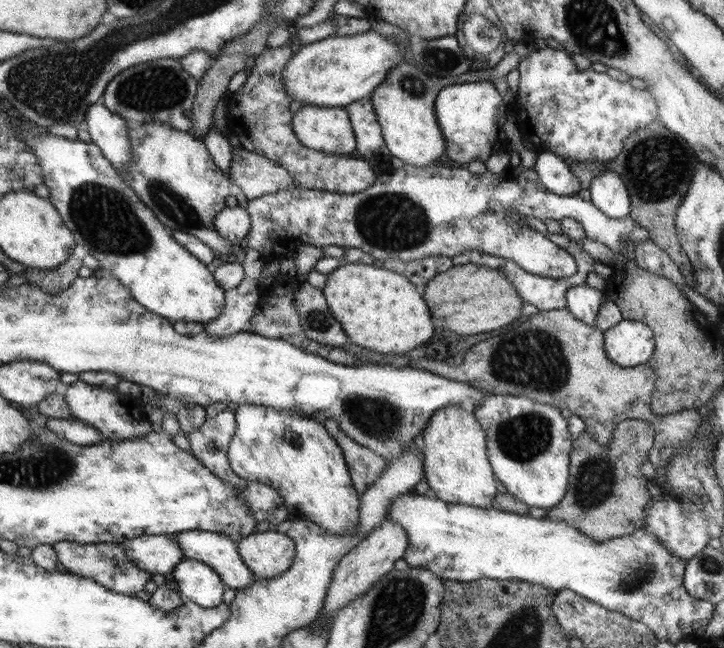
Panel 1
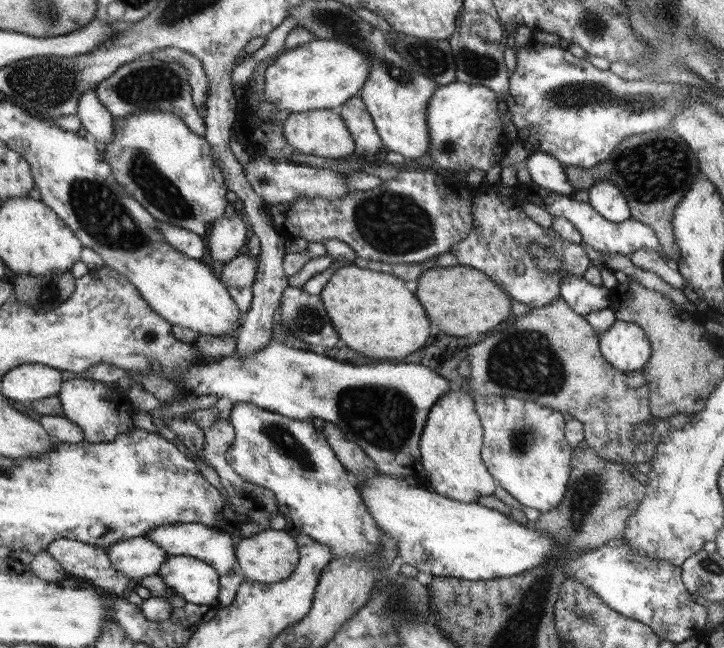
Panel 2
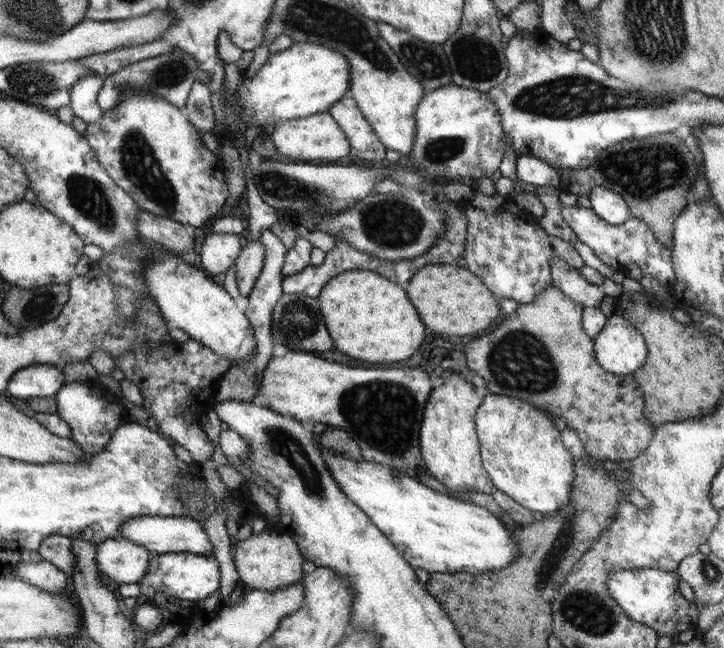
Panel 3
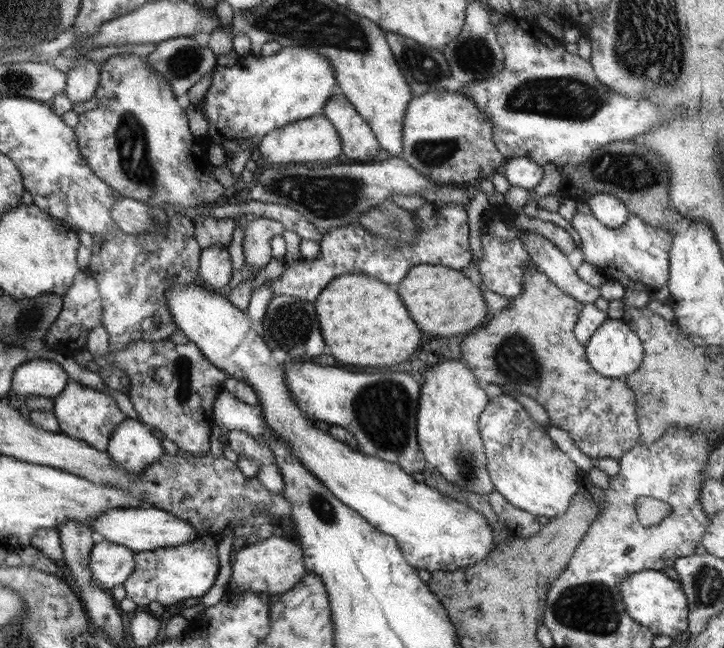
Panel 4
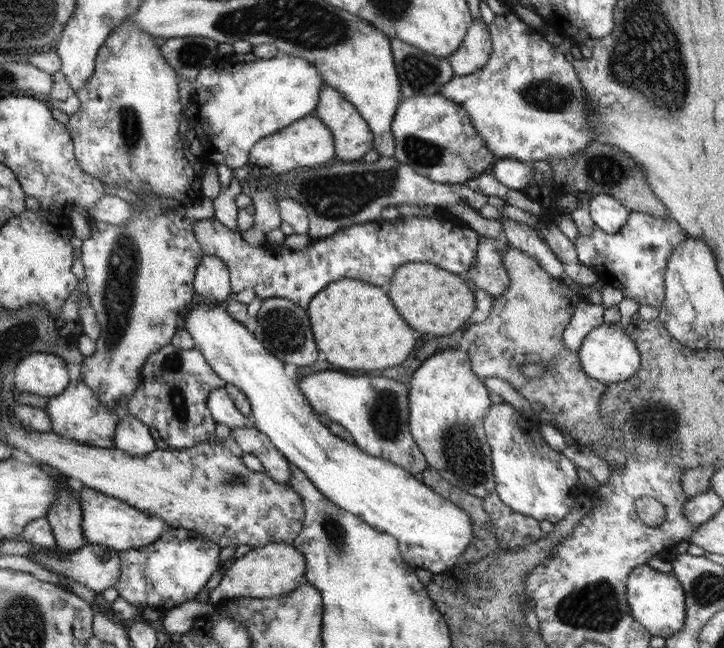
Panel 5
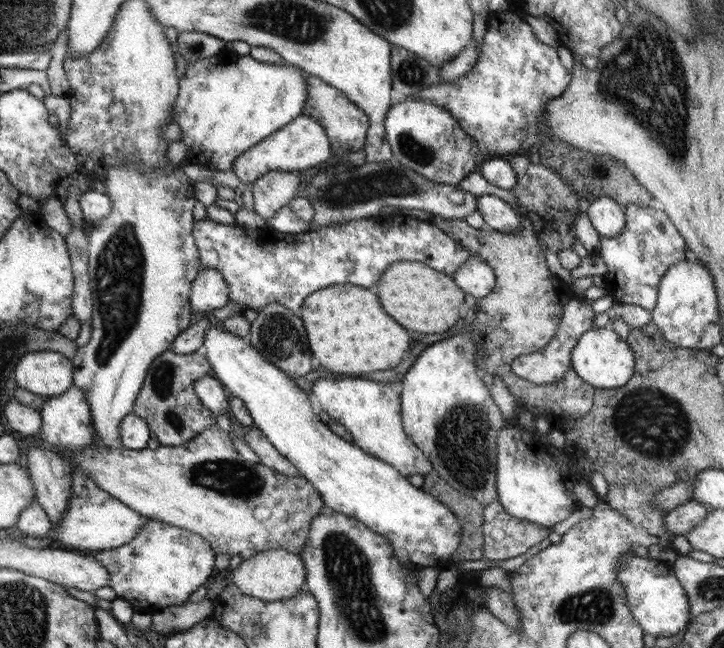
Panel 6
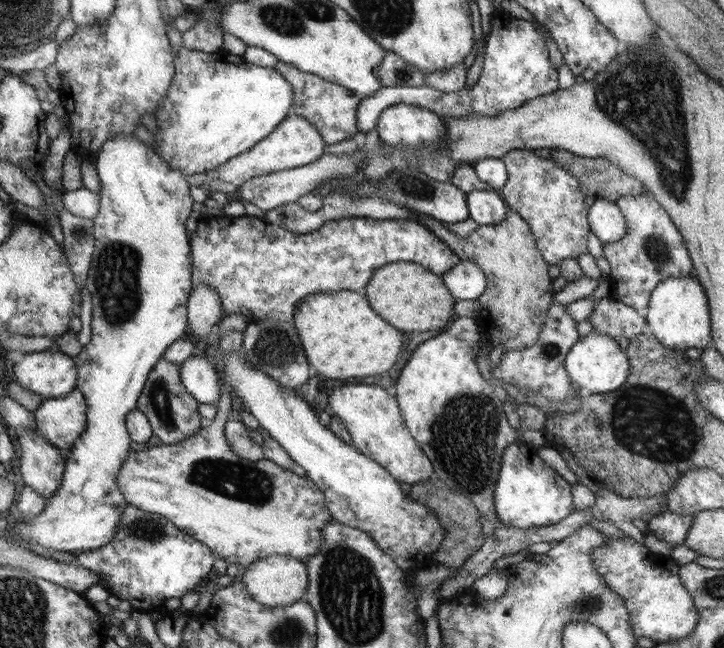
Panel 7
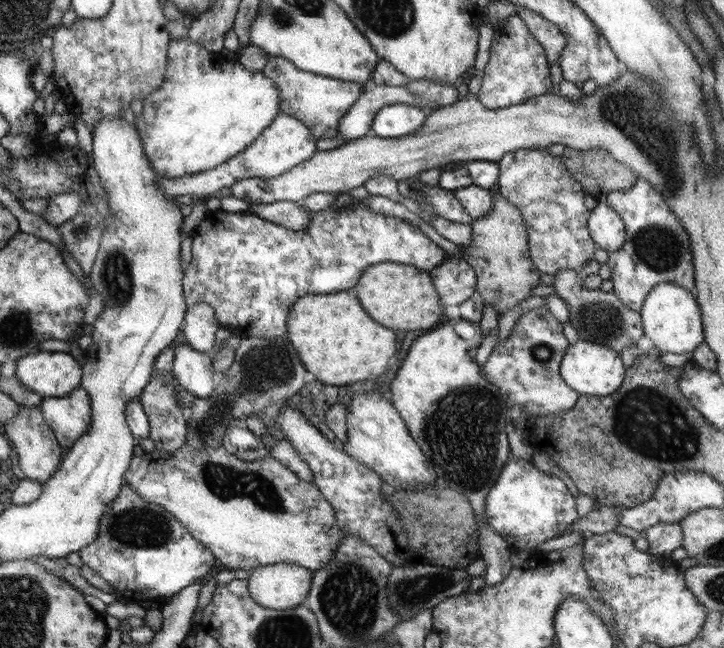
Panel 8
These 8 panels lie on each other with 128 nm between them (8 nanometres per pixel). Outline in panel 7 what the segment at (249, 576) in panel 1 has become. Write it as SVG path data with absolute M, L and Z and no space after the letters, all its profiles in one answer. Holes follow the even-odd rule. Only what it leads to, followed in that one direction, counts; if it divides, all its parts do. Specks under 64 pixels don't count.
M116 136L106 140L96 158L100 178L101 210L93 218L96 242L86 286L92 296L92 336L74 357L79 367L78 390L88 402L88 426L73 444L61 487L46 500L44 510L32 520L15 524L14 542L25 540L44 548L72 551L94 551L105 547L118 532L118 524L125 511L125 494L118 485L118 474L130 454L128 414L137 408L156 364L164 358L172 342L176 342L189 327L186 320L186 300L193 290L192 245L186 244L184 222L192 212L192 188L188 176L173 170L150 146L136 137Z

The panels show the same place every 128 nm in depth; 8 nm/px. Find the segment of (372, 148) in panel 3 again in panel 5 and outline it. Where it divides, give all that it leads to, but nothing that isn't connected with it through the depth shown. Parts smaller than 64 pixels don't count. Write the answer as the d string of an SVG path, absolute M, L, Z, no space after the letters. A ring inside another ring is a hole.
M326 85L314 115L336 138L336 156L339 161L352 164L360 161L366 152L376 146L369 124L356 106L345 100L343 94Z

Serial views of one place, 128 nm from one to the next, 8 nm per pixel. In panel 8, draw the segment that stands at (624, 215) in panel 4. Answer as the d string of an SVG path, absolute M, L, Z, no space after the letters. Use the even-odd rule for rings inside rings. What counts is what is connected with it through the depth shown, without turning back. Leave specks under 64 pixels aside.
M597 198L596 207L588 220L588 228L598 247L607 251L617 251L628 240L624 220L605 198Z

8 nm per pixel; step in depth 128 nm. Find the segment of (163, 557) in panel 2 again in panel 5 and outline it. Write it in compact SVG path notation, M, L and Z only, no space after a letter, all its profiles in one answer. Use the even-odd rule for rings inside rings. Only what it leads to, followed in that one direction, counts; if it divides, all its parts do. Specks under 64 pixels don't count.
M88 543L80 550L66 551L48 551L43 549L34 549L30 555L30 559L38 565L44 565L49 572L62 574L68 577L70 581L76 581L95 591L100 595L103 591L110 587L114 587L122 574L122 565L120 565L120 551L112 550L110 547Z

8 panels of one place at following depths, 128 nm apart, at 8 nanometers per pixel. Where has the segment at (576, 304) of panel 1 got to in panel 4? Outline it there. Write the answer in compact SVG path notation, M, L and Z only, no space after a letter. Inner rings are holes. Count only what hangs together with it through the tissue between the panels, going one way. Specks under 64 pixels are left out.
M522 232L526 251L533 257L534 264L549 277L562 292L569 293L584 304L592 304L601 296L601 289L592 286L578 276L570 265L566 253L542 235Z

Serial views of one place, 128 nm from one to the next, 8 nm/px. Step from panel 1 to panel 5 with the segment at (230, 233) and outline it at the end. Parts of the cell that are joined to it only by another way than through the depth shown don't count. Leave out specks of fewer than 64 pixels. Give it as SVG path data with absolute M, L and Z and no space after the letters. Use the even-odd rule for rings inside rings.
M204 255L193 287L197 302L225 304L233 297L228 265L214 255Z

